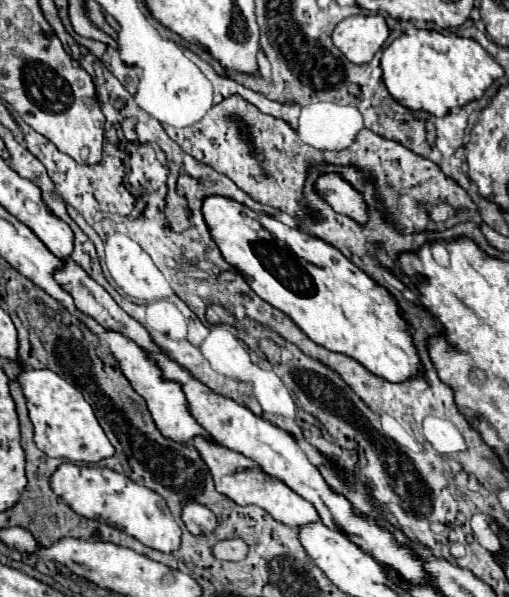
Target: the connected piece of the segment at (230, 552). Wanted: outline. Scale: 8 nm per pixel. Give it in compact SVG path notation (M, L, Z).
M230 538L230 540L222 540L214 546L212 554L216 554L218 560L244 560L248 554L248 544L242 538Z

